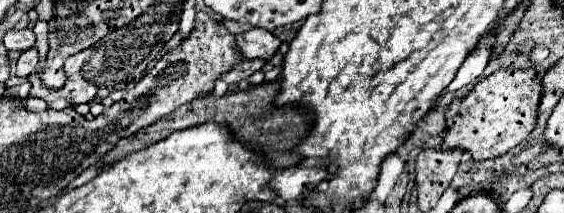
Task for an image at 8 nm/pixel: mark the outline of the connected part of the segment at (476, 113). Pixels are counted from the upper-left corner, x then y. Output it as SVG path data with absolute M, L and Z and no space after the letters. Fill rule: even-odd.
M502 68L494 72L492 76L478 82L464 100L454 100L450 104L446 112L448 128L444 132L442 148L468 150L478 162L506 154L508 150L524 142L534 130L540 98L542 82L538 80L534 68Z

